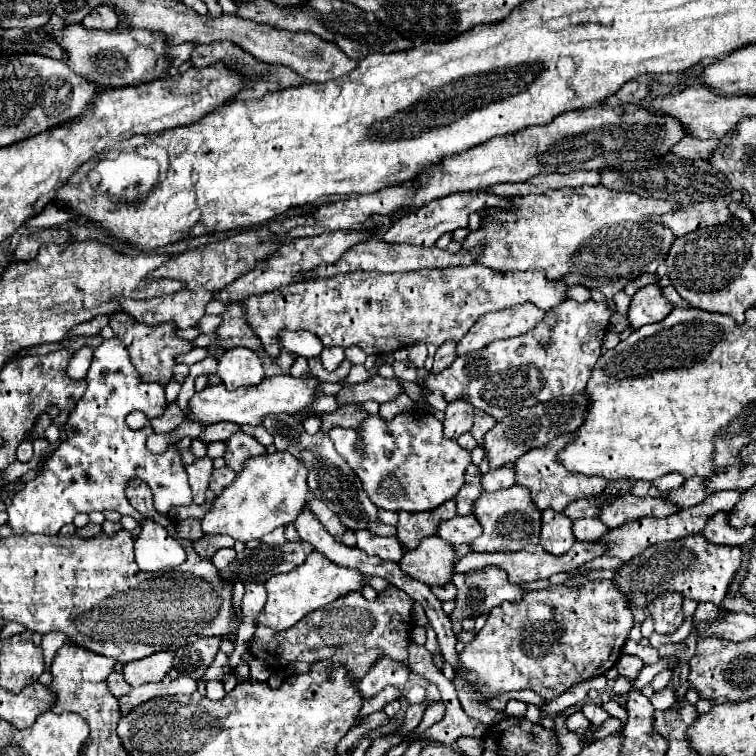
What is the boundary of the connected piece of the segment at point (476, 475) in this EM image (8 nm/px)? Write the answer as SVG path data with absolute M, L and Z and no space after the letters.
M471 464L465 470L465 486L461 486L455 502L457 502L457 516L465 516L469 514L469 510L473 510L473 502L479 498L481 494L481 472L475 464Z

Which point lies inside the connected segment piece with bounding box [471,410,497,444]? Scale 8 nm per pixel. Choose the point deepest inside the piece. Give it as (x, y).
(483, 423)

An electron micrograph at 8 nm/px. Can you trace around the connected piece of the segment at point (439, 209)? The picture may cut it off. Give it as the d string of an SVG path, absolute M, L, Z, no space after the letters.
M477 190L477 192L457 192L457 194L449 194L445 198L439 198L439 200L433 200L425 206L421 206L419 210L407 214L405 218L397 218L391 228L383 234L383 240L389 242L389 244L413 244L413 246L433 246L437 242L439 236L447 234L447 232L453 232L457 228L465 228L467 226L467 218L471 212L479 212L479 210L485 210L485 208L503 208L503 210L509 210L511 208L511 202L501 198L501 196L493 196L493 194L487 194L483 190Z

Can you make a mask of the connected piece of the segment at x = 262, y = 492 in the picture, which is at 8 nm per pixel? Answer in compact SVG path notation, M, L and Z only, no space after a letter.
M289 452L255 456L243 464L233 484L215 496L211 510L201 518L201 530L203 534L225 534L239 542L259 540L273 528L295 522L307 504L307 496L307 470L295 456Z

